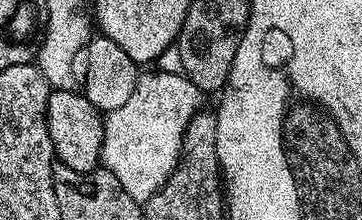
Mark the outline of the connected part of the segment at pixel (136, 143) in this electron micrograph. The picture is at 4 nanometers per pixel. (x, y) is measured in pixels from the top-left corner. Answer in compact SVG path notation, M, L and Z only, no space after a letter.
M158 68L153 74L142 73L137 79L135 92L131 92L131 100L123 104L123 108L115 108L104 115L105 131L103 132L103 148L101 160L104 169L109 170L123 184L123 192L131 196L139 204L143 204L173 174L173 169L181 161L181 145L187 124L198 110L202 109L203 91L182 74L168 74Z

